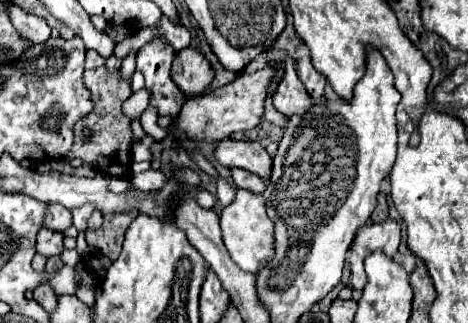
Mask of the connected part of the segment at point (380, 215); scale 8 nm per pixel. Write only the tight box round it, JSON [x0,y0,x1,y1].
[371,192,389,222]

